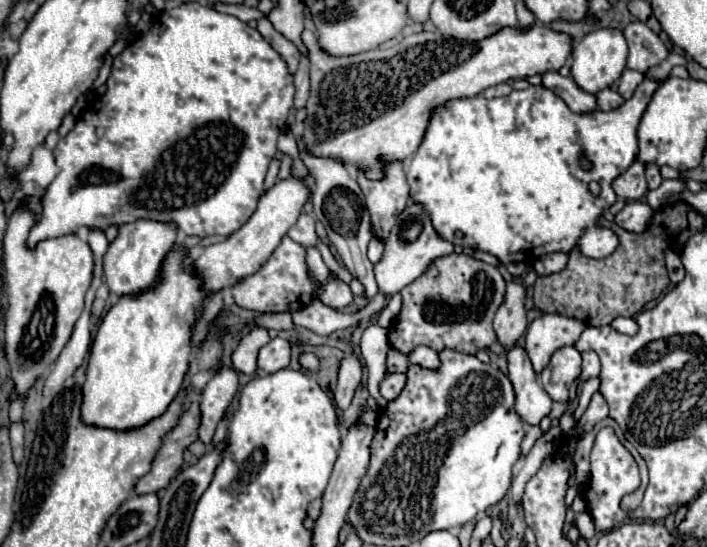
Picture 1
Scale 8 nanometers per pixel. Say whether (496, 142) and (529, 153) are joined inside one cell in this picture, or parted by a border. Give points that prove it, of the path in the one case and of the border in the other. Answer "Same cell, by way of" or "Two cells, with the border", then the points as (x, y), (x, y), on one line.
Same cell, by way of (513, 147)

